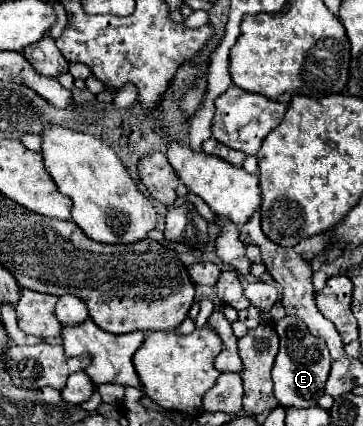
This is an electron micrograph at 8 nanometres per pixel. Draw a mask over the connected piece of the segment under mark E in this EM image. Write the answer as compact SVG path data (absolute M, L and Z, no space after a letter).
M284 316L274 324L274 330L280 336L280 352L276 356L276 364L272 368L274 380L274 396L282 406L308 408L318 402L324 394L324 382L330 374L330 350L328 344L310 334L310 330L300 322L300 318Z

